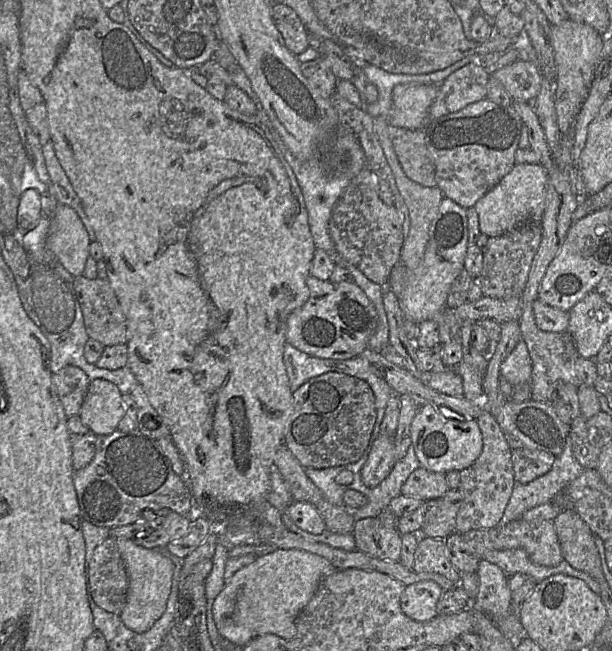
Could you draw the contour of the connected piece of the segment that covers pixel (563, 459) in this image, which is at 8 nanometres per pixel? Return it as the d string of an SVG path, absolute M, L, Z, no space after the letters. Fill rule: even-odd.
M567 436L562 452L556 457L551 469L546 474L527 484L515 483L498 525L505 525L517 520L527 510L551 502L584 470L573 455L571 439Z

